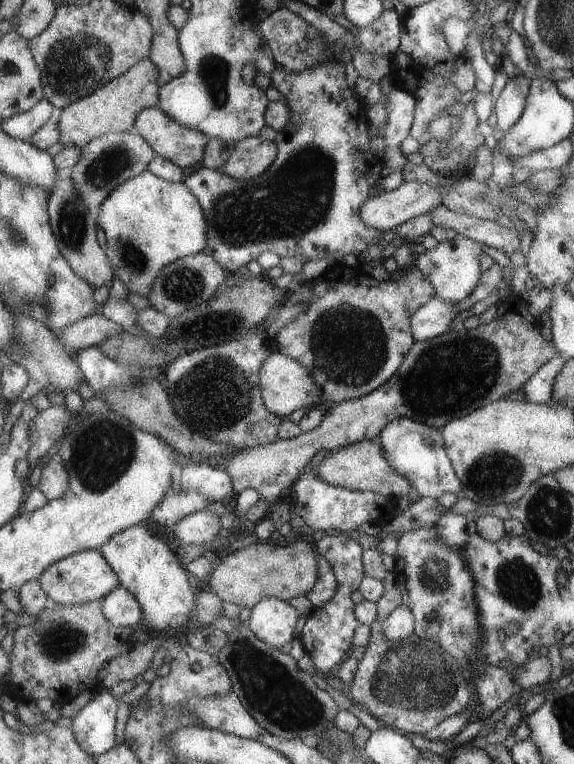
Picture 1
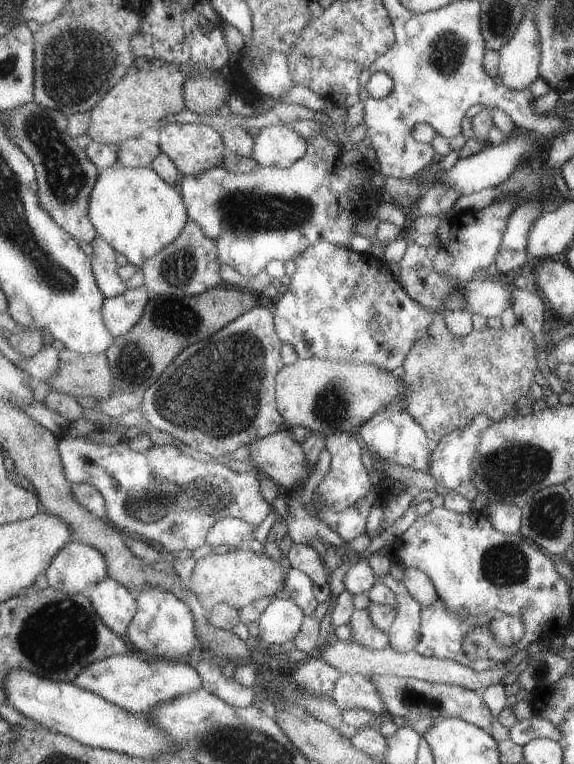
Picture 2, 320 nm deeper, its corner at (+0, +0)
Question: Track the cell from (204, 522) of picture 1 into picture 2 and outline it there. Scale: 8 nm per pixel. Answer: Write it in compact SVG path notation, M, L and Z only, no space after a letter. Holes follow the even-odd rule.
M235 517L224 518L210 527L206 544L220 550L248 548L259 525Z

